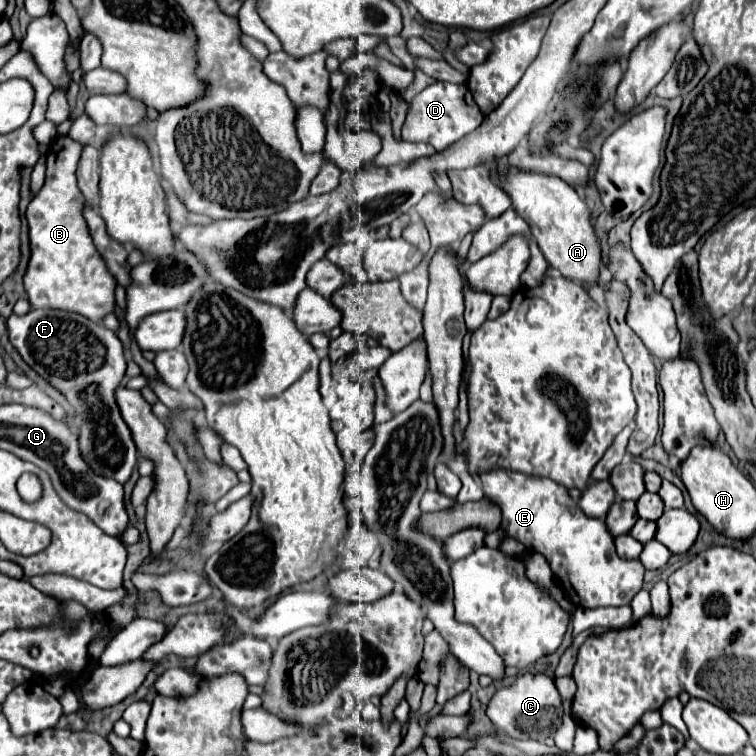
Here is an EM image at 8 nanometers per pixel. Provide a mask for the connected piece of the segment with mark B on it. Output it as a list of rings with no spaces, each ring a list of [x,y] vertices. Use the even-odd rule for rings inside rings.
[[[57,137],[49,149],[47,149],[47,177],[45,185],[41,187],[41,193],[37,193],[29,207],[27,207],[27,223],[29,223],[29,247],[31,247],[31,259],[27,265],[27,271],[23,275],[23,287],[27,293],[27,299],[33,309],[49,307],[49,309],[63,309],[63,311],[75,311],[85,315],[91,321],[99,321],[105,315],[113,313],[115,307],[115,279],[111,279],[111,273],[107,267],[103,267],[103,259],[95,255],[95,247],[91,243],[91,235],[87,231],[87,225],[83,223],[83,193],[77,187],[77,161],[81,157],[83,145],[73,141],[71,137]]]

